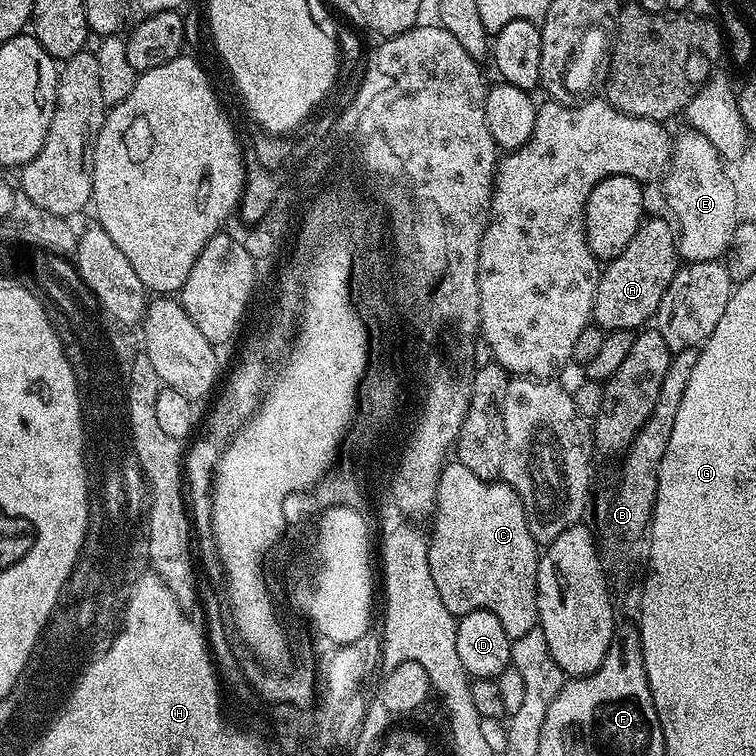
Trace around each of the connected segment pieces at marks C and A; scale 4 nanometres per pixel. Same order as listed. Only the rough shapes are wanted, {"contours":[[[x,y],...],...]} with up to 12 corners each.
{"contours":[[[440,471],[430,574],[459,618],[538,626],[541,549],[510,485]],[[645,219],[601,271],[605,333],[655,317],[678,267],[676,229]]]}

